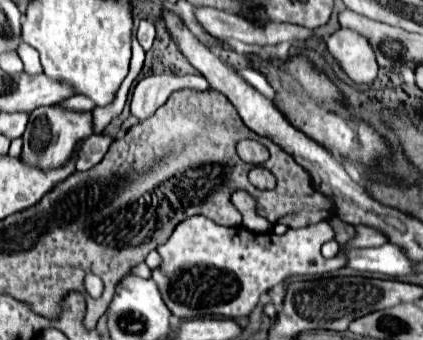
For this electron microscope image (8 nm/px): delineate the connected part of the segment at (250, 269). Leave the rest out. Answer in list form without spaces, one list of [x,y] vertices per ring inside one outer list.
[[[191,216],[181,222],[171,238],[157,248],[161,266],[151,270],[161,296],[173,316],[187,318],[239,318],[249,316],[259,296],[291,277],[319,277],[343,268],[345,258],[323,258],[321,246],[335,236],[327,222],[309,228],[287,230],[283,236],[273,232],[251,232],[245,226],[219,226],[207,216]]]

